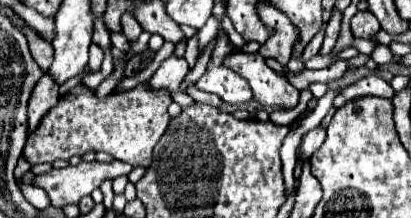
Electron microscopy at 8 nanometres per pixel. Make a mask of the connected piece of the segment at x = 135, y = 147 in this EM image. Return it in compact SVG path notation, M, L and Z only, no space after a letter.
M146 81L136 85L130 91L114 91L106 97L98 97L94 89L88 89L86 85L76 85L70 89L54 109L50 109L40 125L36 127L34 133L28 135L22 157L34 167L38 163L54 163L58 159L72 159L74 155L82 157L84 153L108 153L118 161L130 163L132 167L150 167L152 163L152 149L158 143L158 139L164 135L170 115L168 115L168 105L172 103L172 95L168 89L152 89Z

